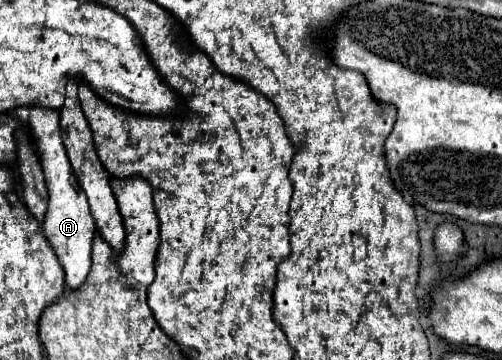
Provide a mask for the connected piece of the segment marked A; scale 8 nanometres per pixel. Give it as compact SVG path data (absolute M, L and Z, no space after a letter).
M29 108L29 128L37 146L37 152L41 156L45 182L49 188L49 208L43 222L43 232L57 252L63 268L65 268L65 282L69 290L79 288L89 270L91 270L91 244L95 238L95 222L89 212L87 196L83 194L83 188L77 184L77 178L73 176L73 168L69 164L69 158L65 156L65 148L61 144L59 134L59 112L51 108Z

